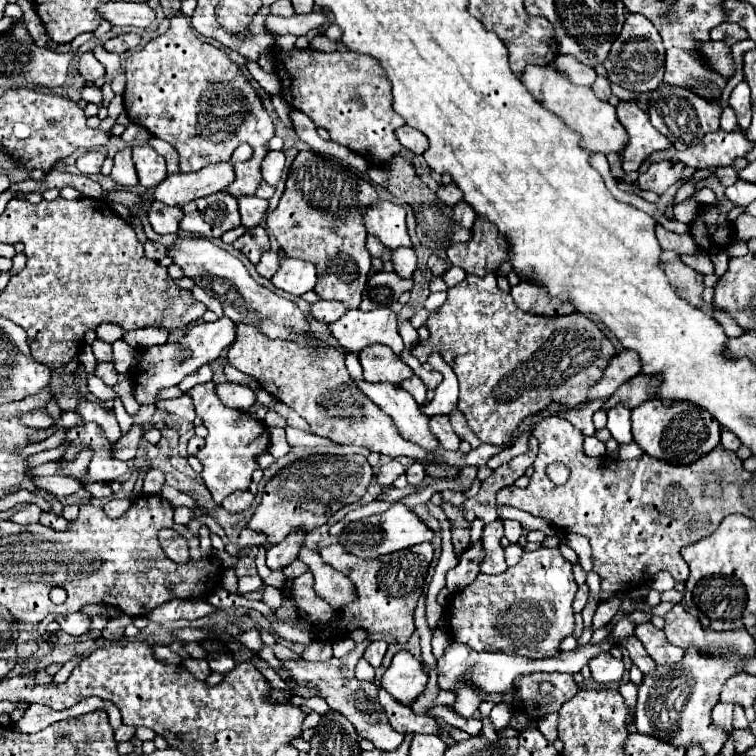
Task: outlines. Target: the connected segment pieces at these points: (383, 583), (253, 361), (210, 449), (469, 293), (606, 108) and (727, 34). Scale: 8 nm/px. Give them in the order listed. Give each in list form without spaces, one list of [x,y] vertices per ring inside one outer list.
[[[419,543],[415,547],[395,551],[381,555],[377,559],[361,559],[357,555],[351,555],[341,545],[329,545],[321,549],[321,559],[325,559],[327,565],[341,571],[345,577],[353,579],[353,585],[357,589],[357,599],[347,603],[343,609],[339,609],[327,623],[313,623],[301,609],[297,607],[295,599],[285,595],[281,607],[273,611],[275,619],[267,619],[271,623],[271,629],[281,639],[309,645],[313,641],[329,641],[333,643],[337,637],[347,637],[347,631],[365,629],[367,633],[381,633],[381,635],[393,635],[399,645],[405,645],[415,631],[413,625],[413,613],[417,607],[417,601],[423,593],[425,575],[429,569],[429,563],[433,561],[433,545],[431,543]]]
[[[239,323],[237,339],[227,351],[227,359],[241,373],[255,377],[261,387],[277,401],[297,411],[311,425],[315,435],[327,437],[341,445],[367,447],[369,451],[377,451],[395,459],[407,455],[415,461],[427,463],[425,451],[397,435],[391,419],[355,385],[345,369],[345,355],[335,347],[325,343],[321,351],[309,351],[305,345],[283,339],[269,339],[257,327]]]
[[[211,383],[197,385],[189,391],[195,403],[197,417],[203,419],[203,425],[207,427],[207,437],[205,437],[205,447],[197,451],[197,459],[203,465],[201,477],[207,485],[207,489],[213,495],[213,501],[221,505],[221,501],[231,495],[233,491],[247,491],[251,485],[251,473],[259,467],[259,455],[265,453],[271,445],[269,439],[269,429],[265,423],[259,419],[251,417],[247,411],[237,411],[225,407],[219,397],[215,395]]]
[[[487,273],[485,277],[467,275],[459,285],[447,291],[445,303],[431,311],[425,327],[429,329],[429,339],[417,343],[411,351],[421,363],[427,361],[429,353],[439,353],[457,374],[459,382],[458,409],[467,417],[469,427],[483,443],[501,445],[509,437],[509,431],[521,423],[531,413],[541,411],[545,405],[559,401],[579,405],[585,401],[587,389],[601,379],[601,367],[609,365],[609,359],[615,355],[611,341],[597,329],[597,325],[581,313],[567,317],[541,319],[537,315],[523,313],[515,307],[509,293],[503,293],[497,287],[497,275]]]
[[[527,65],[523,71],[523,85],[531,91],[531,95],[551,113],[563,119],[563,123],[581,135],[581,145],[595,153],[619,153],[623,151],[623,145],[627,141],[625,129],[621,127],[615,107],[607,101],[601,101],[593,95],[591,87],[575,85],[571,83],[563,73],[551,69],[551,67],[539,67],[539,65]]]
[[[725,21],[725,23],[711,29],[711,39],[713,41],[725,41],[725,43],[733,45],[741,39],[747,39],[747,35],[745,35],[745,29],[737,27],[737,23],[727,23]]]

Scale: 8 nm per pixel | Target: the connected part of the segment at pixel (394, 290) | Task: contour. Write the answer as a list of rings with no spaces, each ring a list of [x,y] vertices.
[[[375,273],[363,291],[363,301],[359,305],[361,311],[373,311],[377,307],[391,307],[397,303],[401,293],[413,287],[411,279],[401,279],[397,273]]]

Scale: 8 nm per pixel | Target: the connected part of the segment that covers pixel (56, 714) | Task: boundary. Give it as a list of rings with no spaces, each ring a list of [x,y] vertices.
[[[33,703],[25,711],[25,715],[17,723],[13,723],[13,725],[19,731],[25,731],[25,733],[37,733],[37,731],[41,731],[43,727],[49,727],[55,721],[63,721],[63,719],[77,717],[77,715],[81,715],[81,711],[55,711],[55,709],[47,707],[47,705]]]

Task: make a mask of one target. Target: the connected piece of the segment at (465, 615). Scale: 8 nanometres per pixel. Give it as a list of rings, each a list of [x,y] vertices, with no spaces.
[[[539,547],[537,551],[523,553],[521,561],[515,567],[509,567],[499,575],[479,573],[477,579],[465,589],[453,593],[451,603],[447,607],[447,623],[453,641],[465,643],[475,651],[501,651],[507,655],[523,655],[529,659],[545,659],[559,655],[559,645],[565,637],[573,633],[575,617],[573,617],[573,597],[577,593],[577,583],[571,573],[571,563],[563,559],[559,549]]]

